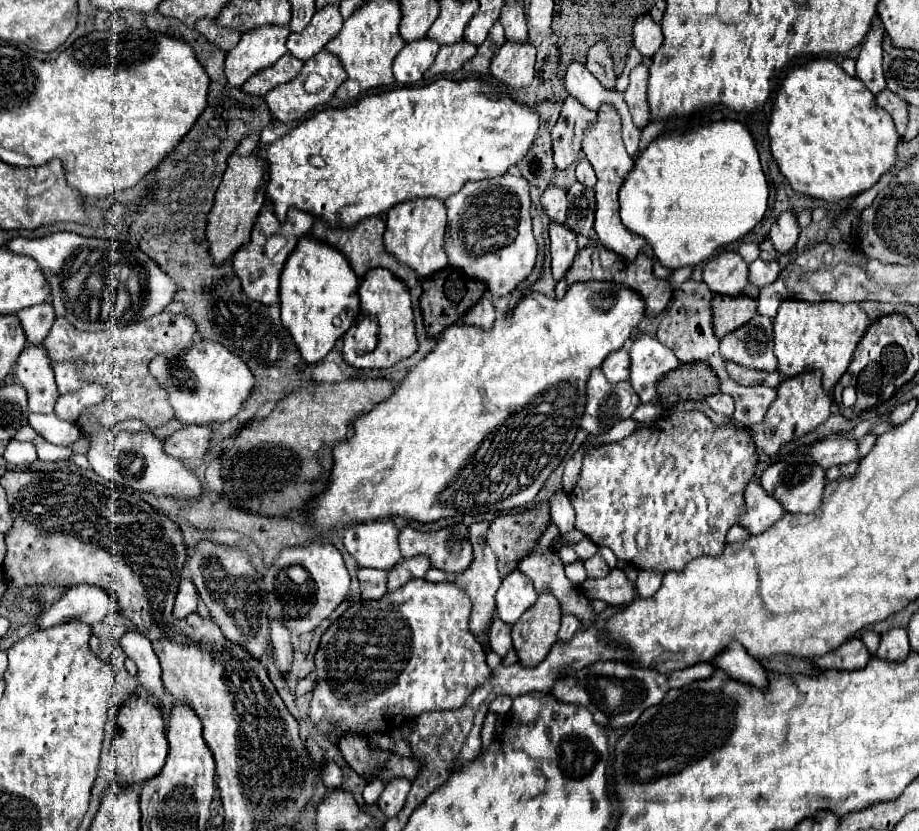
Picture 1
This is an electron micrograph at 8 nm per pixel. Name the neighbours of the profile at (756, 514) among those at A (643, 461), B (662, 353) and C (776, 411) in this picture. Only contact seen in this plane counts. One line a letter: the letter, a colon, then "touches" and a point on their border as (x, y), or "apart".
A: touches (744, 500)
B: apart
C: apart

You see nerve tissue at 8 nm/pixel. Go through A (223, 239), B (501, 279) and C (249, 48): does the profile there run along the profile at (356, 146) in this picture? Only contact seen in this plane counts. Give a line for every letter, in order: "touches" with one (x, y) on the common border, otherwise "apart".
A: touches (265, 174)
B: touches (474, 180)
C: apart

